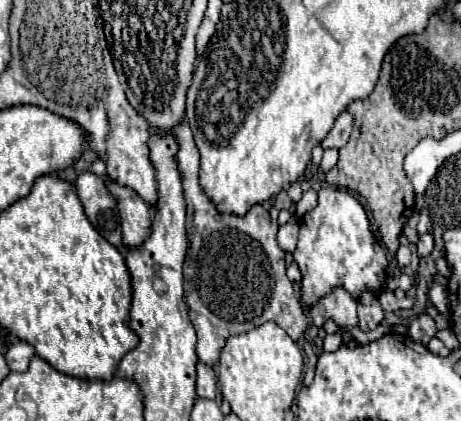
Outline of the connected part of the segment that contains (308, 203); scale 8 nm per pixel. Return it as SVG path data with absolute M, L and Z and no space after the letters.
M311 188L311 190L307 190L305 194L303 194L303 198L297 202L297 216L303 216L305 212L309 212L309 210L313 210L317 206L317 192Z

